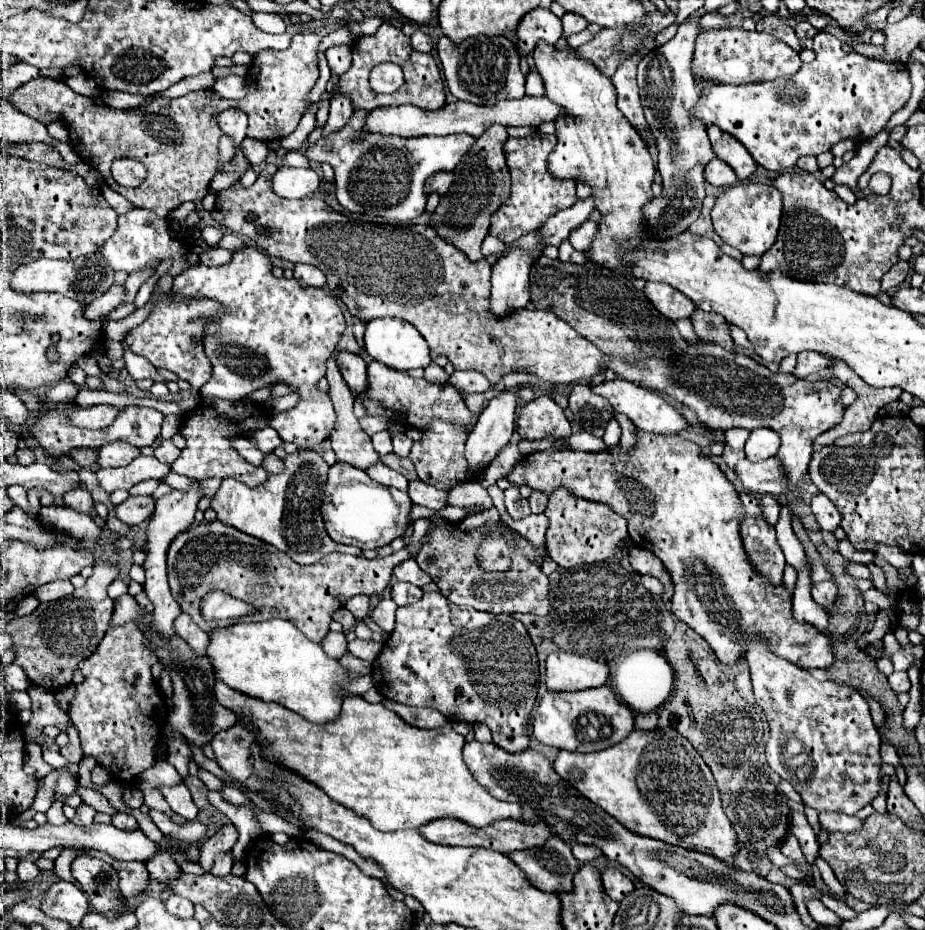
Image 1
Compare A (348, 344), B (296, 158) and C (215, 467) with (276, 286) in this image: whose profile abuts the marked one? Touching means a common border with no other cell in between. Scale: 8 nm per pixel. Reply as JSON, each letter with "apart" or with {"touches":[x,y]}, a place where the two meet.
{"A":{"touches":[340,339]},"B":"apart","C":{"touches":[222,397]}}

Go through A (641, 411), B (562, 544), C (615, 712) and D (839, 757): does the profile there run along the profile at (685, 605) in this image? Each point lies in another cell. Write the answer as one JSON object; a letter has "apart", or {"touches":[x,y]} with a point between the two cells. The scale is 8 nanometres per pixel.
{"A":{"touches":[657,433]},"B":{"touches":[598,502]},"C":"apart","D":{"touches":[777,655]}}

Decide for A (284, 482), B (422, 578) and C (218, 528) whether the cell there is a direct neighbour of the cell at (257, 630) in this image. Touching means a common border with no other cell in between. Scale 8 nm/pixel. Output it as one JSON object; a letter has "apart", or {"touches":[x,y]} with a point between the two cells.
{"A":"apart","B":"apart","C":{"touches":[267,620]}}

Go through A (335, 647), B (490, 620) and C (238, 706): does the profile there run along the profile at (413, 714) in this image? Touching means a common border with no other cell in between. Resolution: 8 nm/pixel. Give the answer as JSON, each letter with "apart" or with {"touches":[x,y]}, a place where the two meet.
{"A":"apart","B":{"touches":[419,706]},"C":{"touches":[408,723]}}

